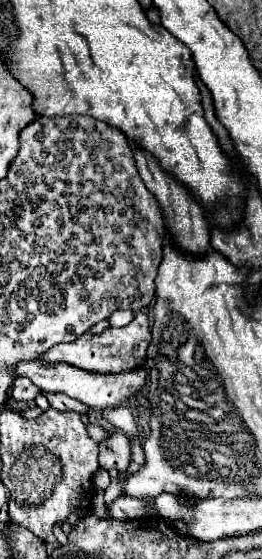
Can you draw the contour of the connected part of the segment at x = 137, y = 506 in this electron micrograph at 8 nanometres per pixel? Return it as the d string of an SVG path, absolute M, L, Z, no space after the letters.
M126 495L114 499L108 505L108 513L112 519L120 519L120 521L132 521L148 515L142 501L136 501L136 497L126 497Z

